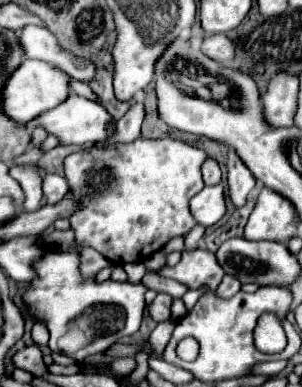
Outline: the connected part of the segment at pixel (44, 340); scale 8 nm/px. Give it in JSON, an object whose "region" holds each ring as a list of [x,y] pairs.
{"region":[[[36,322],[34,328],[32,328],[32,338],[38,346],[46,346],[48,344],[48,338],[50,338],[50,332],[46,330],[46,324],[42,322]]]}

